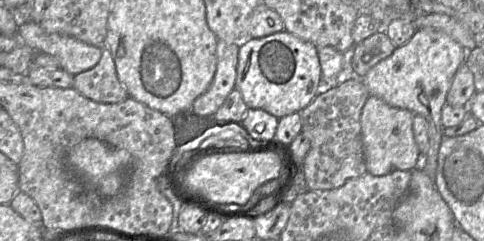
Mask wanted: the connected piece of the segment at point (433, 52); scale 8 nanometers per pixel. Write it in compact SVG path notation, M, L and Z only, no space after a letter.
M432 28L417 29L411 39L396 47L386 59L373 66L361 78L370 95L374 95L390 106L403 108L422 115L428 122L429 142L425 155L421 155L418 166L435 180L438 153L443 139L441 122L442 108L458 68L465 63L467 50L446 33Z

